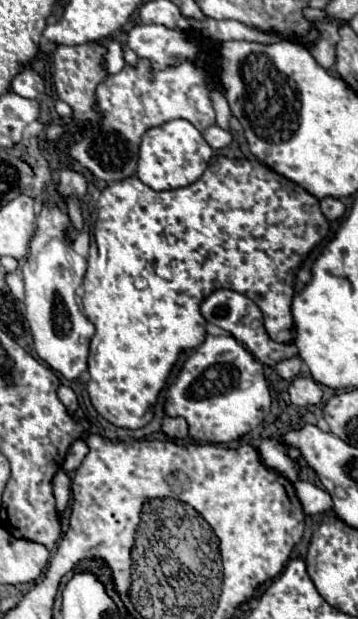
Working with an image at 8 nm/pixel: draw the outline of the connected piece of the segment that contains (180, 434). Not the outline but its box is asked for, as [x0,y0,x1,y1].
[163,418,187,440]

